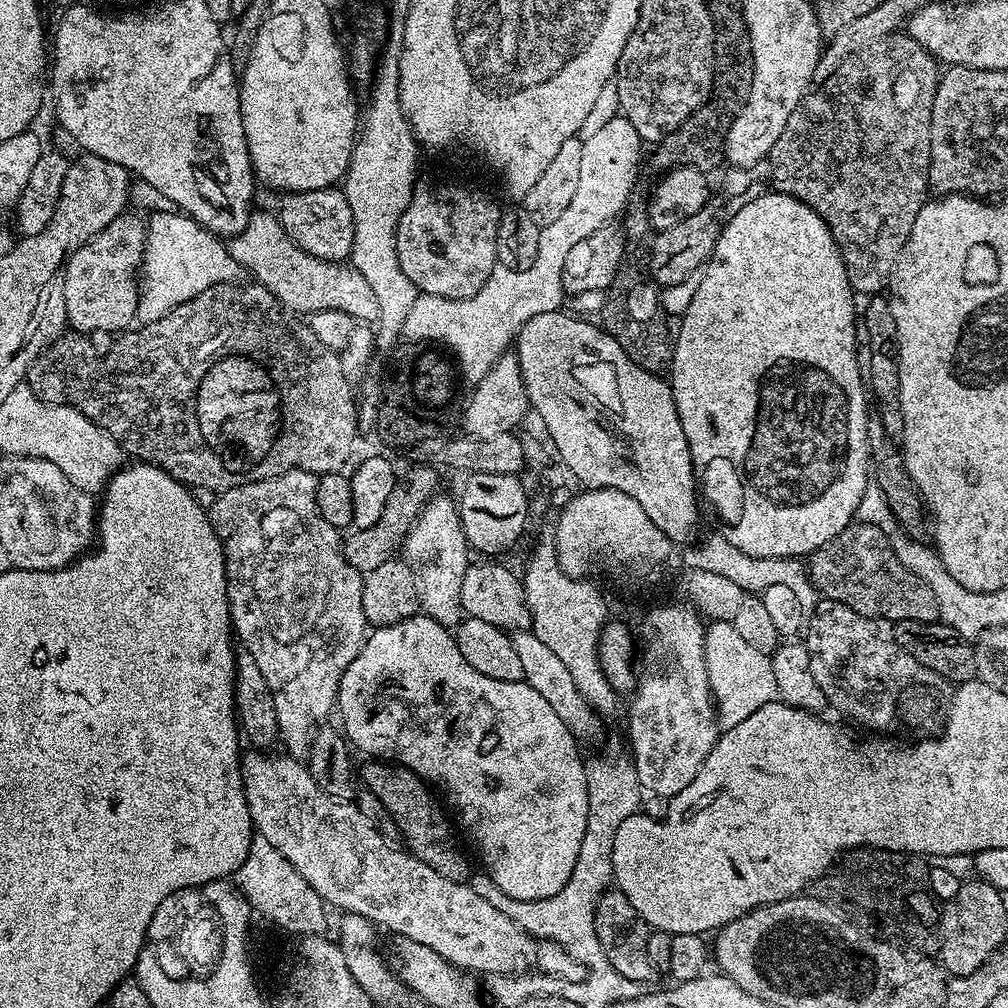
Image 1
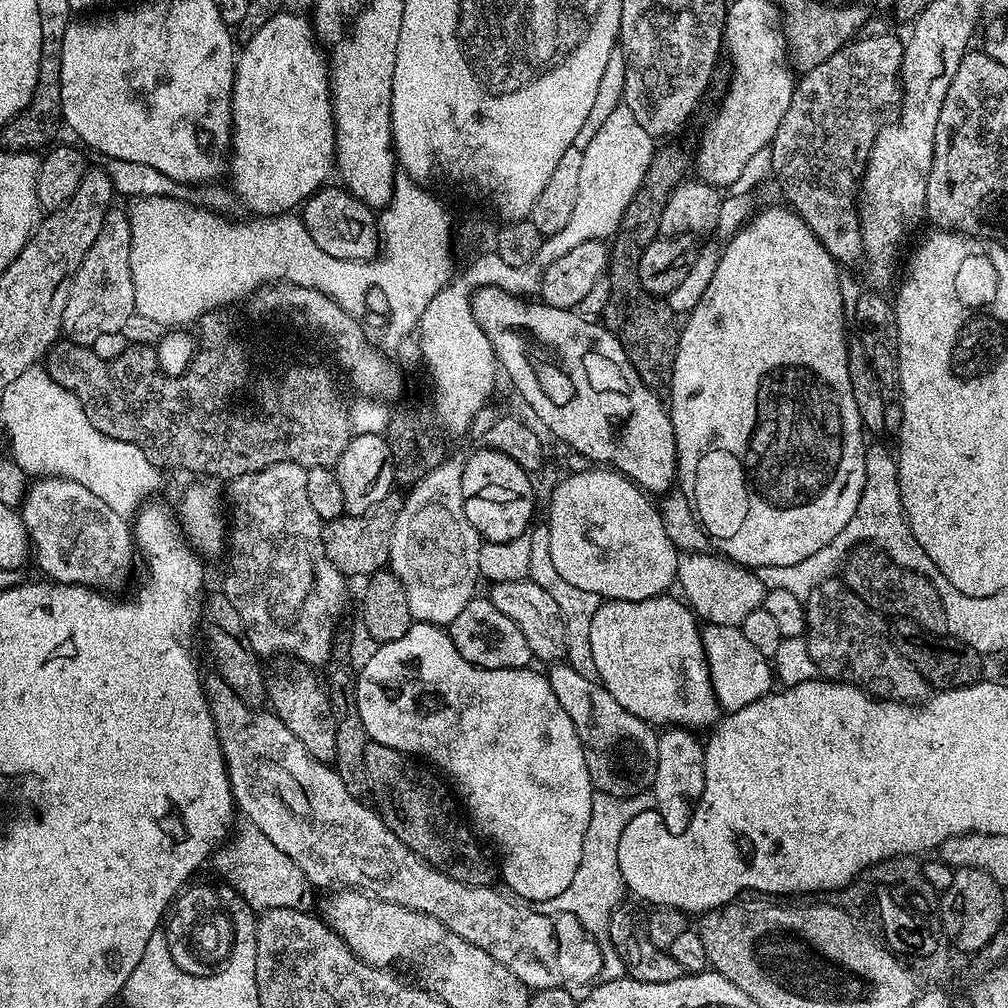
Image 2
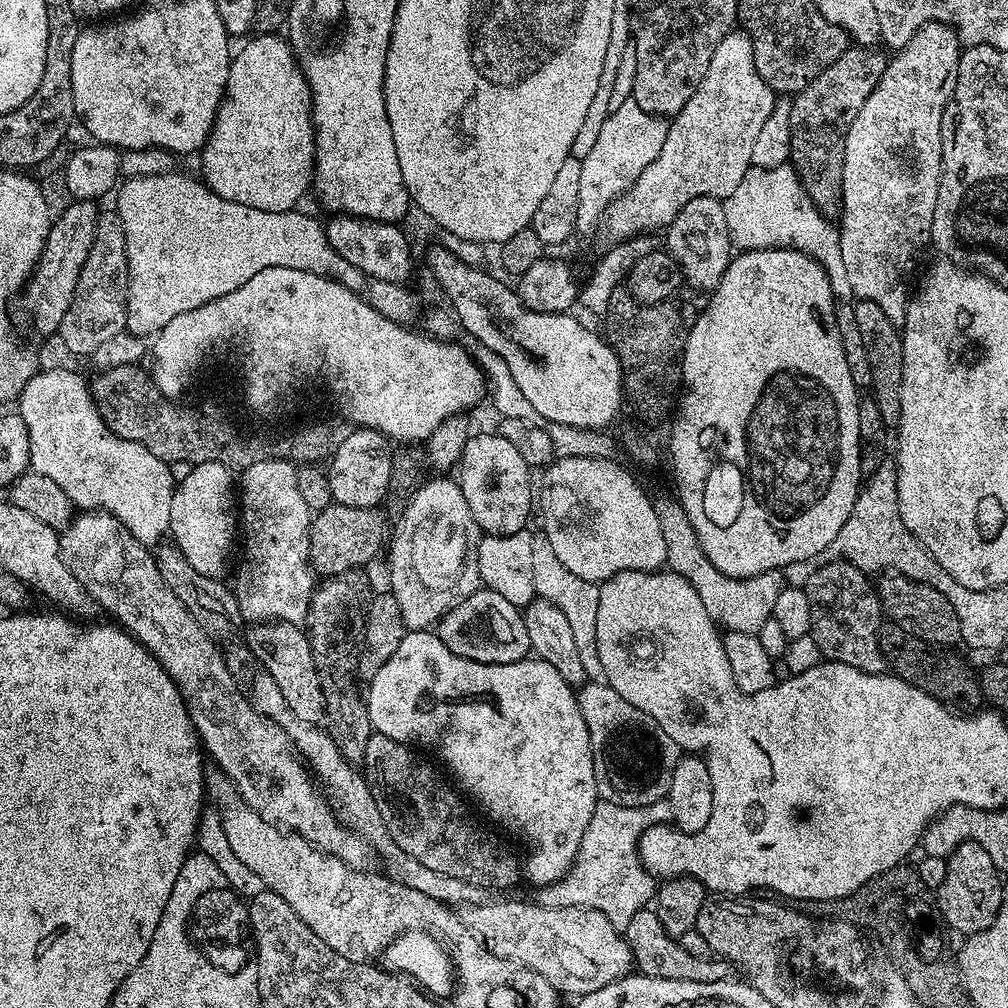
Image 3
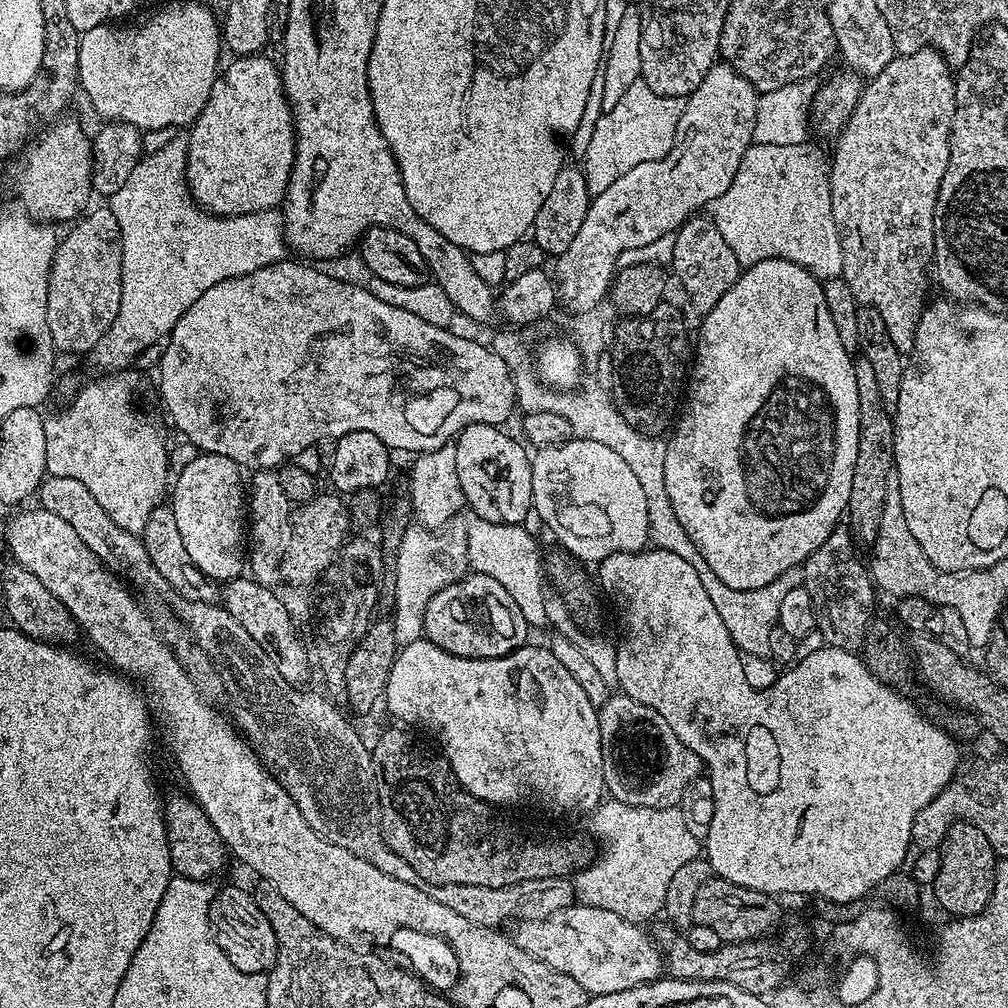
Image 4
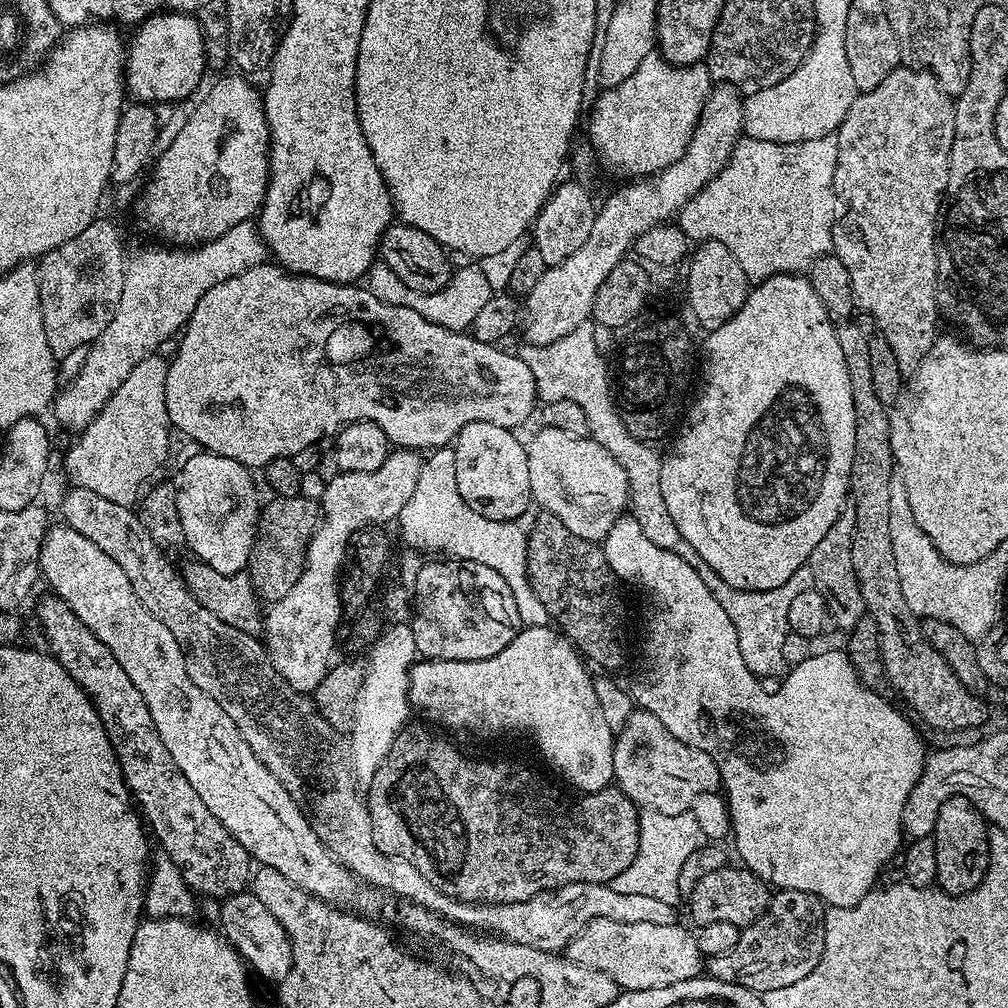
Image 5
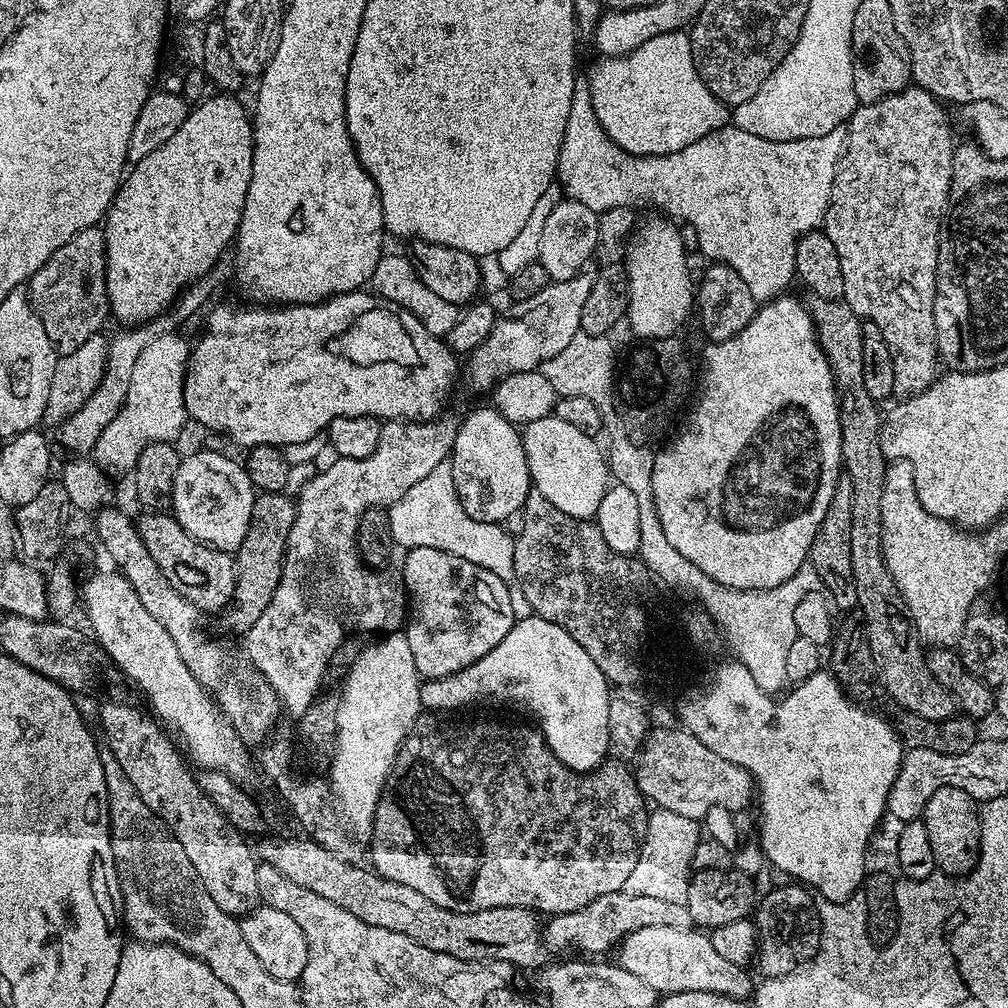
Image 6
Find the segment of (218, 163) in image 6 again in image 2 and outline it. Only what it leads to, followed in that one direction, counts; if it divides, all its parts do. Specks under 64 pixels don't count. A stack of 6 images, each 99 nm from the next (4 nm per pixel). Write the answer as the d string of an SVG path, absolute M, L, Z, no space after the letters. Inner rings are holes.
M281 10L254 38L250 38L239 53L236 62L236 77L232 87L232 151L230 153L230 188L235 193L240 204L245 209L249 208L249 213L257 217L262 216L282 216L299 209L309 196L319 192L321 188L329 183L328 175L333 175L336 162L336 128L332 117L332 90L330 87L330 77L328 74L328 61L321 45L318 43L312 26L312 21L307 15L299 16L296 12Z

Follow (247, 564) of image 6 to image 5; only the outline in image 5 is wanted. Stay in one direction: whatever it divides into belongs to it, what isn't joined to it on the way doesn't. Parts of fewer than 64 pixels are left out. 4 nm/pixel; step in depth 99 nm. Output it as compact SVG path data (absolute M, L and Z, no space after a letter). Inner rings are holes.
M276 496L272 501L265 503L260 509L260 521L256 527L256 541L252 547L252 553L248 559L247 571L252 578L252 585L256 587L256 595L261 601L271 602L273 600L281 600L286 598L286 594L290 594L290 590L294 590L294 582L298 582L298 578L304 569L304 559L306 558L306 550L308 543L312 537L312 531L320 523L320 505L317 501L299 496Z

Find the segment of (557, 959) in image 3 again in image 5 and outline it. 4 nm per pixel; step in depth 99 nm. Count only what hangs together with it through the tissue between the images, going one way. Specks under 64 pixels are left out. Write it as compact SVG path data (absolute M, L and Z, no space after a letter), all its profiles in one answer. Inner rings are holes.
M610 918L589 920L566 949L568 959L598 970L616 983L617 989L637 992L697 979L702 957L696 937L679 923L654 926L654 922L614 922Z

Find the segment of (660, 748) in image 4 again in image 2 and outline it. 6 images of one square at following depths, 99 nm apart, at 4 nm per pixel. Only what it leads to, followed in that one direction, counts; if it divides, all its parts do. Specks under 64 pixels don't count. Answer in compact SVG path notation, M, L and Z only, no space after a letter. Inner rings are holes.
M556 662L549 668L552 669L547 669L546 675L554 690L554 698L562 702L562 710L570 714L570 722L574 722L578 730L593 789L611 796L639 796L647 793L658 770L660 738L657 729L651 723L648 725L643 715L622 710L622 706L614 702L603 684L578 674L571 664Z

